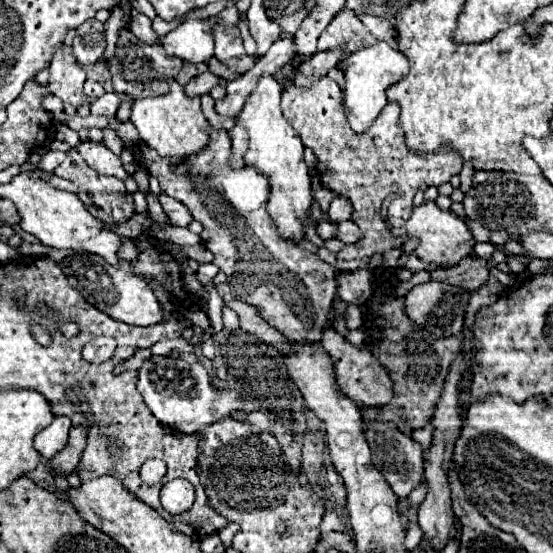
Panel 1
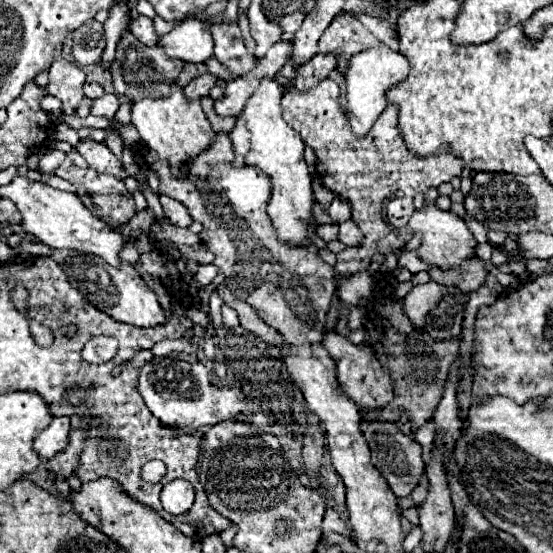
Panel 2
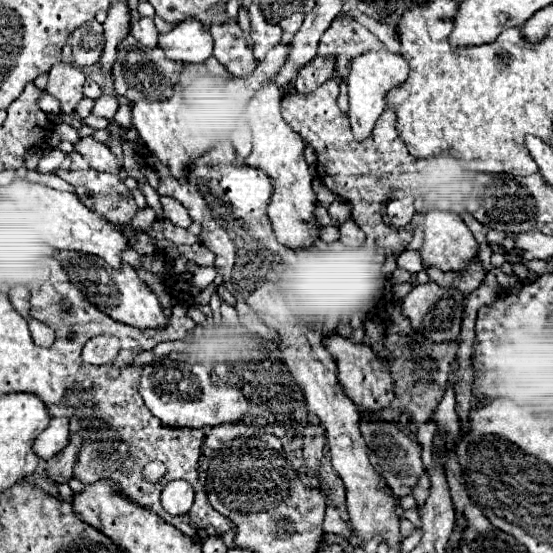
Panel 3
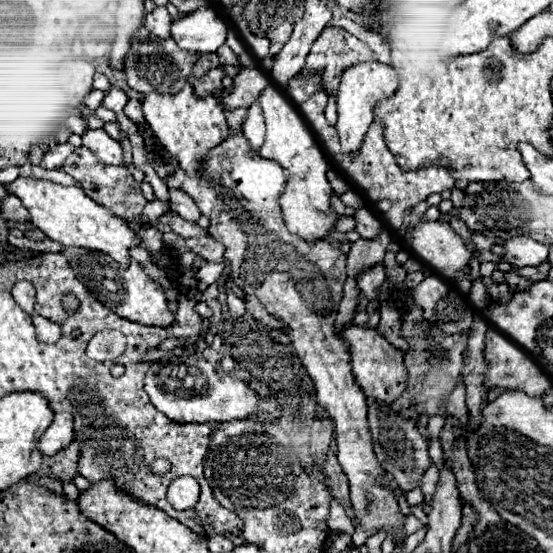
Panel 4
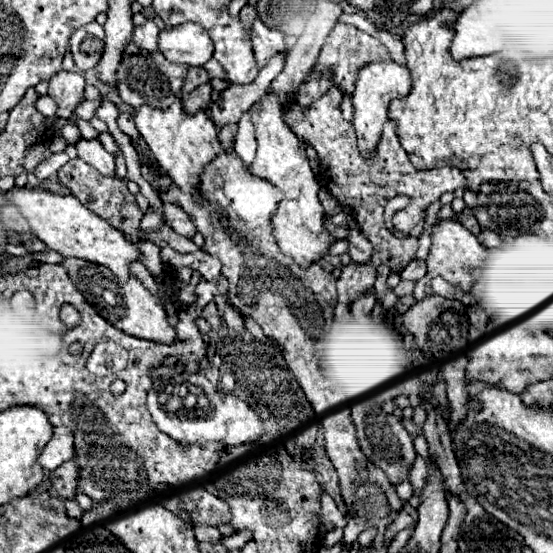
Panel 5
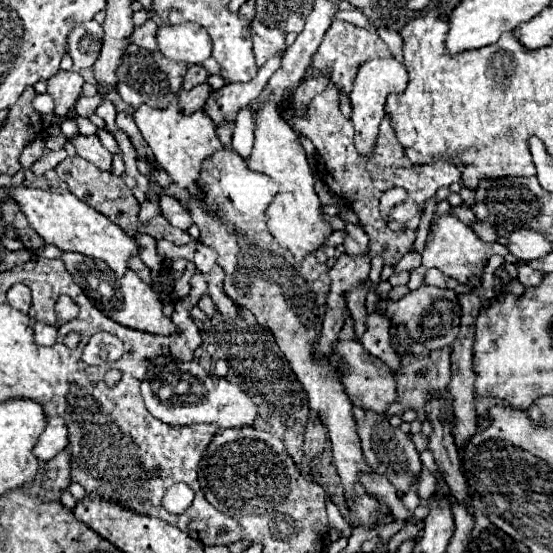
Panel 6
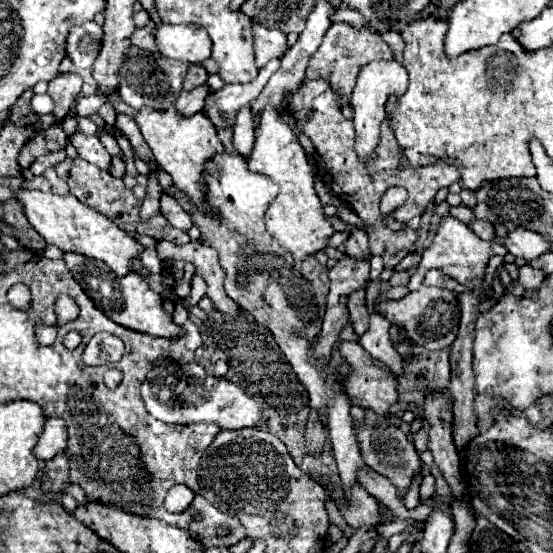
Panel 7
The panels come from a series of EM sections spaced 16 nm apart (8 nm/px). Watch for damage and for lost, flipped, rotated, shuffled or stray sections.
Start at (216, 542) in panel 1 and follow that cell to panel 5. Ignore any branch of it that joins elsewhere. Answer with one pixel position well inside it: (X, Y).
(203, 533)

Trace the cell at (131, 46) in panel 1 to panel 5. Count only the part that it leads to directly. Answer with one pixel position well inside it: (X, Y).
(144, 79)

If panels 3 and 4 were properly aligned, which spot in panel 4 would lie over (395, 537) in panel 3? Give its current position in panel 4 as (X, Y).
(400, 533)

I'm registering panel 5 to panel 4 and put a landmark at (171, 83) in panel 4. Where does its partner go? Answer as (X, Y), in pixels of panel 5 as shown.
(161, 96)

